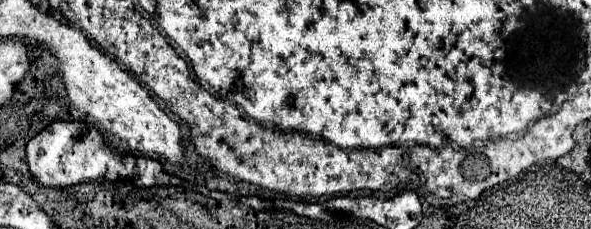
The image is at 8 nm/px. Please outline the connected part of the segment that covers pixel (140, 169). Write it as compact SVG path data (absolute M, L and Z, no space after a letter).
M79 121L51 123L27 143L25 153L27 153L27 165L33 179L43 187L65 189L65 187L79 185L83 181L101 181L101 179L115 181L123 177L135 179L139 187L169 185L169 175L163 171L159 161L111 151L95 127L89 127L87 123L79 123Z

